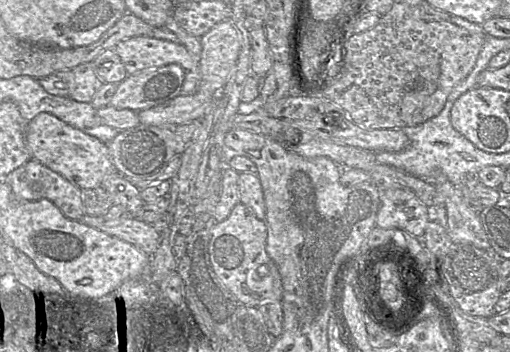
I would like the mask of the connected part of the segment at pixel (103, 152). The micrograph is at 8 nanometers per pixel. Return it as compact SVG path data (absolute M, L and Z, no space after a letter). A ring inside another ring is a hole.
M41 113L28 123L26 141L32 158L59 173L82 191L101 186L104 179L117 171L108 144L65 123L50 113Z

